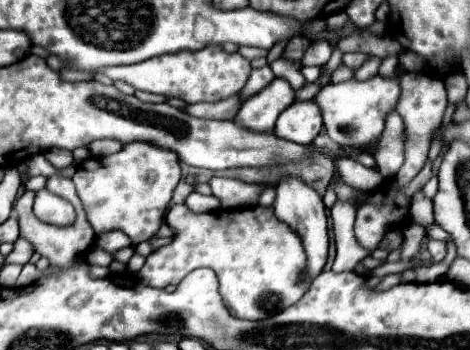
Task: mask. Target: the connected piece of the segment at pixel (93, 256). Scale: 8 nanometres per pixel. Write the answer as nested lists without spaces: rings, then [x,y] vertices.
[[[91,247],[86,255],[86,260],[90,264],[108,267],[113,256],[99,247]]]

